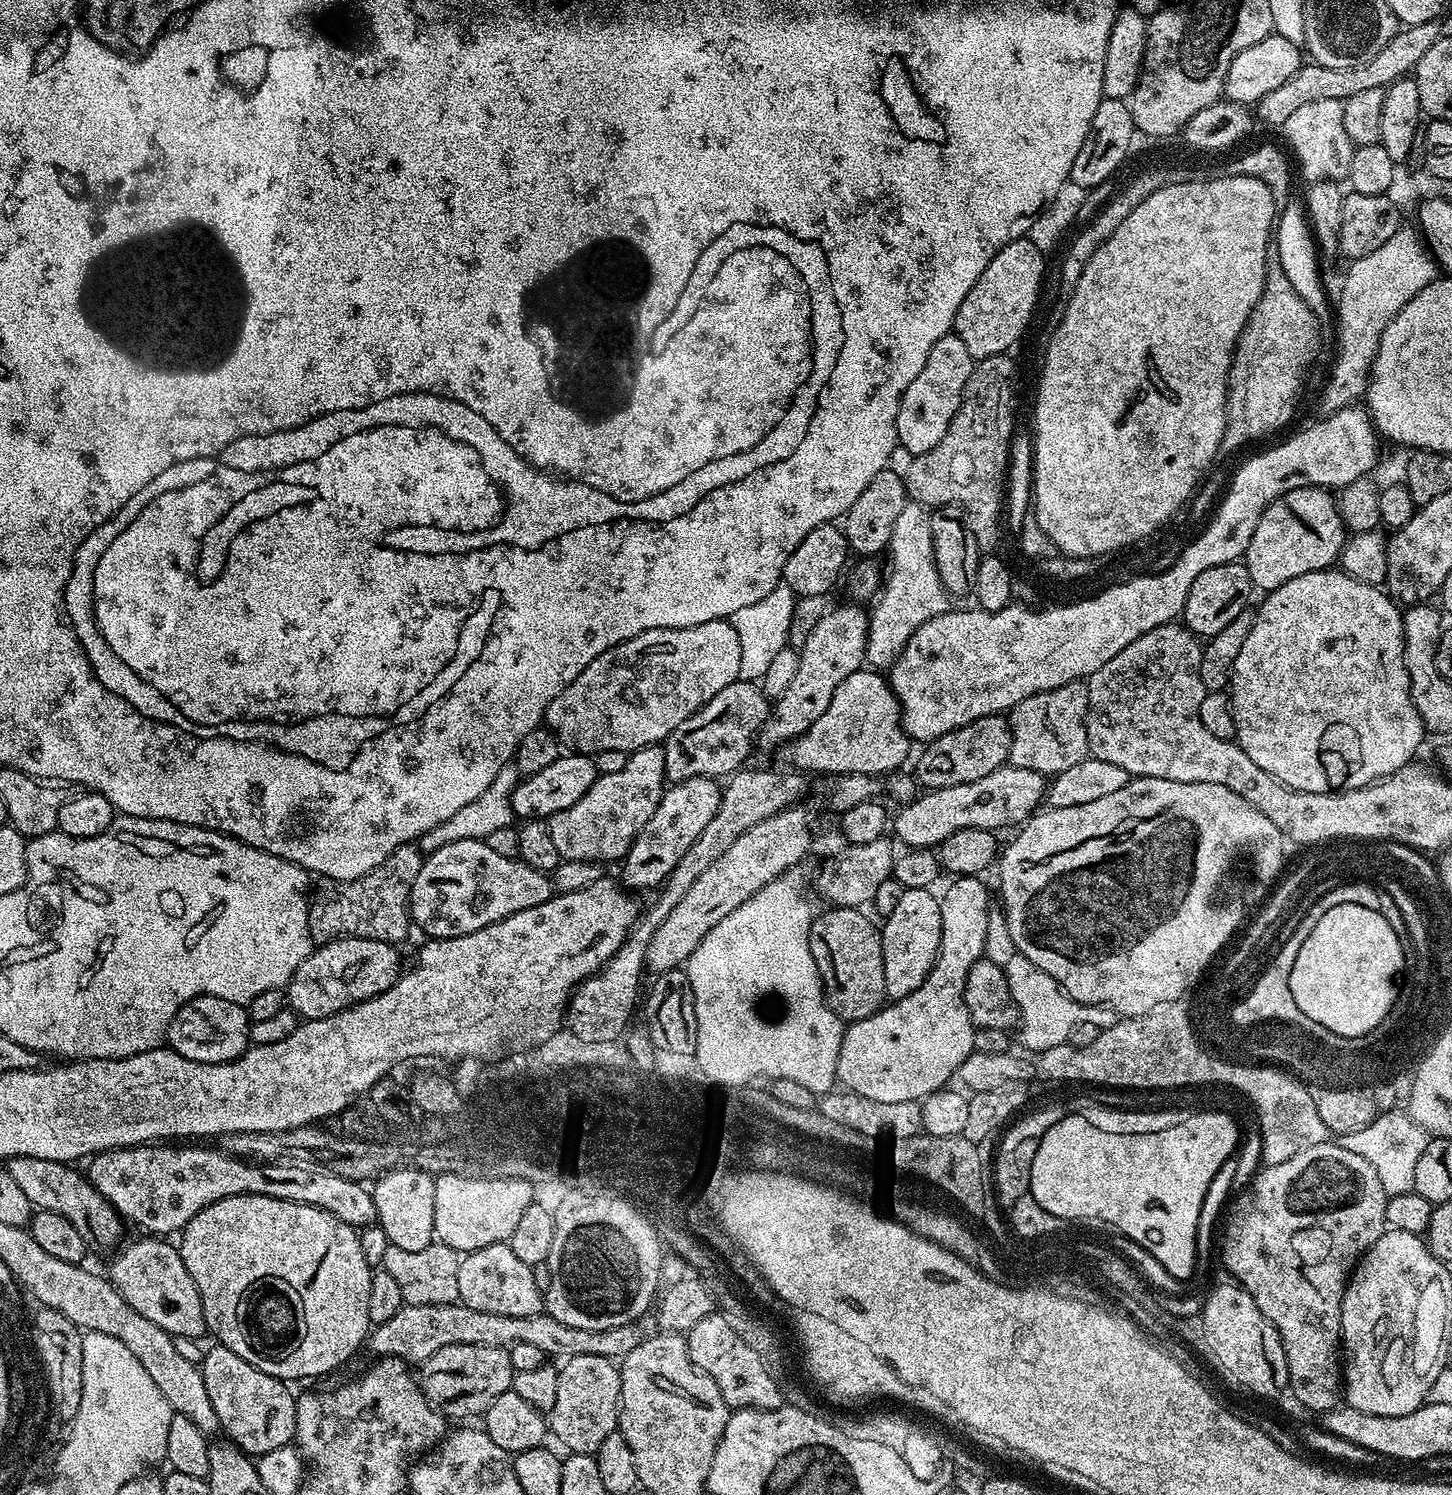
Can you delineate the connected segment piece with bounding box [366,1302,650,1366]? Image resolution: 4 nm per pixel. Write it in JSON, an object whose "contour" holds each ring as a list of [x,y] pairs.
{"contour":[[[457,1302],[438,1306],[405,1304],[402,1310],[398,1310],[398,1314],[394,1314],[394,1318],[390,1318],[390,1322],[382,1322],[371,1329],[366,1344],[377,1352],[377,1357],[395,1358],[412,1366],[423,1364],[426,1358],[430,1358],[430,1354],[438,1354],[442,1346],[473,1344],[508,1350],[513,1344],[522,1342],[542,1350],[548,1358],[597,1356],[616,1362],[630,1354],[630,1350],[648,1339],[649,1335],[650,1329],[644,1322],[610,1326],[610,1330],[582,1330],[579,1326],[566,1326],[566,1322],[558,1322],[558,1318],[548,1315],[547,1311],[530,1314],[526,1318],[510,1318],[506,1314],[470,1310],[470,1306]]]}

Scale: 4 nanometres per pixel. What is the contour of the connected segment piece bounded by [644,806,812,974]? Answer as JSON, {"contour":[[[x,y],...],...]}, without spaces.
{"contour":[[[804,806],[787,808],[784,812],[774,814],[758,826],[750,826],[746,834],[739,836],[719,858],[706,869],[694,886],[690,886],[682,897],[682,902],[670,910],[666,922],[654,930],[654,938],[650,938],[650,946],[646,950],[644,963],[653,973],[668,972],[672,968],[680,968],[697,946],[742,902],[746,902],[762,886],[774,882],[784,872],[795,869],[796,864],[812,848],[812,828],[808,825],[808,812]]]}

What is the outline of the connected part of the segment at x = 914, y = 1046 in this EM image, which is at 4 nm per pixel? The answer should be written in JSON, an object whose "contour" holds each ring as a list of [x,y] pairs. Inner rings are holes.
{"contour":[[[958,876],[945,890],[940,902],[940,953],[936,964],[930,970],[926,982],[906,998],[889,1003],[870,1018],[853,1020],[844,1029],[842,1046],[838,1050],[839,1083],[847,1091],[856,1092],[874,1102],[920,1102],[932,1092],[939,1092],[949,1083],[948,1080],[959,1073],[964,1059],[974,1051],[973,1025],[964,991],[966,978],[974,966],[984,956],[986,930],[988,929],[988,888],[980,876]]]}

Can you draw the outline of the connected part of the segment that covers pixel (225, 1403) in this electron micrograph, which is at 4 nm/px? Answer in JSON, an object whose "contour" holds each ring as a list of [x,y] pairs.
{"contour":[[[219,1342],[213,1345],[199,1369],[223,1435],[253,1458],[292,1444],[296,1434],[296,1396],[288,1389],[291,1387],[285,1381],[250,1366],[246,1358],[238,1358],[238,1354],[226,1345]]]}

